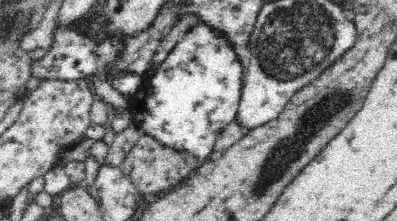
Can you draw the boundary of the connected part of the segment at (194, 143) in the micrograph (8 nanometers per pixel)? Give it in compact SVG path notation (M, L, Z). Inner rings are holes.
M199 22L187 31L183 40L175 45L154 72L146 78L143 87L139 88L131 98L129 111L133 120L144 130L145 135L157 139L163 145L187 151L200 160L210 159L219 133L239 112L243 70L235 47L231 45L231 41L223 31L215 31L207 23Z

